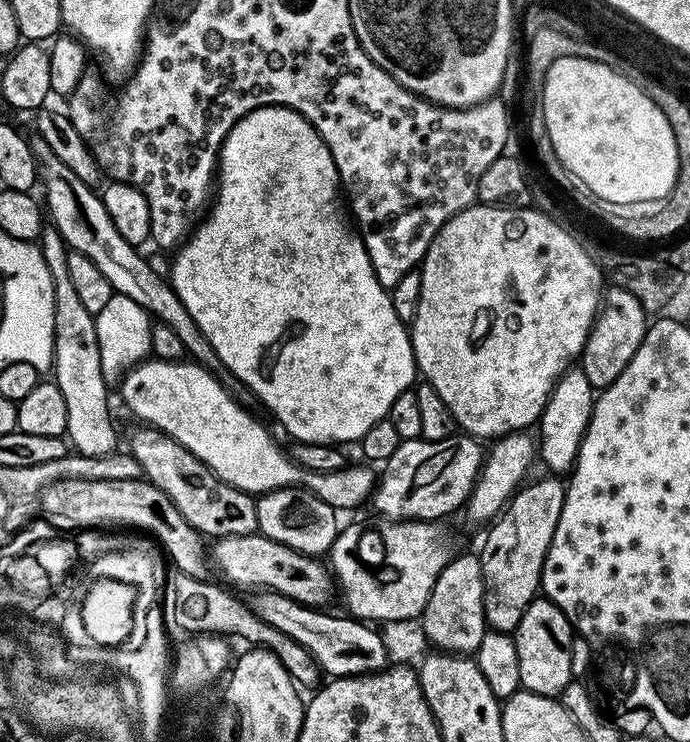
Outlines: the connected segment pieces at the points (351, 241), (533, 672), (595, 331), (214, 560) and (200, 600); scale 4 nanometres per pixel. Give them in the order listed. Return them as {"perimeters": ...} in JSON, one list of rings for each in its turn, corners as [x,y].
{"perimeters":[[[[259,108],[242,117],[232,127],[230,134],[226,134],[214,173],[214,199],[206,215],[191,229],[188,239],[175,249],[170,260],[171,286],[178,298],[182,298],[182,306],[190,310],[190,318],[198,322],[198,330],[206,334],[210,346],[216,351],[216,357],[248,387],[253,397],[257,396],[276,415],[277,422],[293,436],[291,439],[301,444],[345,446],[351,440],[352,443],[359,442],[366,430],[374,426],[374,422],[387,417],[390,406],[394,406],[394,398],[409,391],[418,380],[409,329],[400,321],[398,314],[394,314],[389,289],[384,288],[382,282],[378,282],[360,233],[350,227],[346,216],[344,221],[340,204],[342,208],[340,175],[318,130],[314,130],[312,123],[292,108]]],[[[537,598],[528,607],[526,614],[522,614],[522,622],[518,622],[514,639],[518,650],[521,689],[553,698],[563,694],[566,686],[574,680],[570,670],[570,650],[574,629],[566,614],[562,614],[562,610],[558,610],[554,602]]],[[[615,286],[605,287],[596,321],[592,324],[590,334],[586,338],[586,346],[578,357],[578,367],[586,374],[593,390],[609,388],[614,378],[618,378],[618,374],[626,370],[630,358],[638,354],[638,346],[642,346],[642,338],[649,323],[649,313],[644,311],[642,302],[638,302],[638,298],[630,294],[630,290],[622,290]]],[[[222,536],[210,548],[210,564],[220,571],[219,579],[233,589],[256,588],[277,592],[286,598],[306,604],[310,608],[323,609],[338,592],[338,584],[323,559],[307,556],[290,546],[282,546],[270,538],[261,536]]],[[[175,566],[167,569],[165,586],[162,591],[162,615],[163,622],[169,629],[181,628],[184,632],[192,632],[188,634],[213,634],[226,638],[241,636],[246,642],[245,645],[266,648],[269,652],[273,652],[278,662],[286,666],[286,670],[292,675],[297,685],[304,686],[304,684],[312,683],[315,685],[317,683],[315,680],[321,679],[322,673],[316,667],[316,661],[302,646],[298,646],[298,642],[294,642],[294,638],[262,622],[262,618],[257,616],[249,605],[247,608],[236,597],[239,595],[235,591],[229,590],[223,583],[211,584],[210,581],[211,579],[208,578],[186,574]]]]}

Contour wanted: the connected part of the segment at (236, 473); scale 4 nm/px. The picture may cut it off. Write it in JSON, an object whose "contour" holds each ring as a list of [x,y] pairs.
{"contour":[[[155,358],[145,359],[125,371],[119,381],[120,396],[124,404],[137,416],[137,421],[143,422],[149,428],[157,428],[165,432],[170,438],[174,438],[194,458],[198,458],[213,472],[222,482],[234,486],[243,492],[263,494],[273,492],[279,488],[301,487],[306,492],[312,492],[322,502],[326,502],[331,508],[343,510],[343,508],[356,508],[359,504],[367,505],[373,492],[376,491],[378,483],[377,473],[367,463],[352,463],[342,470],[333,472],[306,472],[300,465],[292,461],[287,451],[280,449],[280,444],[268,433],[268,428],[252,412],[244,409],[245,405],[235,400],[229,392],[224,389],[222,382],[214,378],[210,370],[202,365],[193,362],[191,359],[182,360],[158,360]]]}

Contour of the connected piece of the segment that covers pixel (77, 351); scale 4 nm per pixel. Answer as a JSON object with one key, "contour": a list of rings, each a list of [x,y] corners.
{"contour":[[[55,226],[45,227],[41,232],[38,247],[46,266],[50,270],[50,278],[54,282],[54,382],[58,390],[62,390],[62,399],[66,401],[66,440],[79,455],[82,456],[111,456],[117,451],[116,428],[112,425],[112,416],[108,413],[109,381],[102,374],[102,358],[100,357],[100,343],[96,329],[96,317],[86,310],[74,290],[70,270],[66,270],[68,253],[70,251],[64,243],[62,234]]]}

